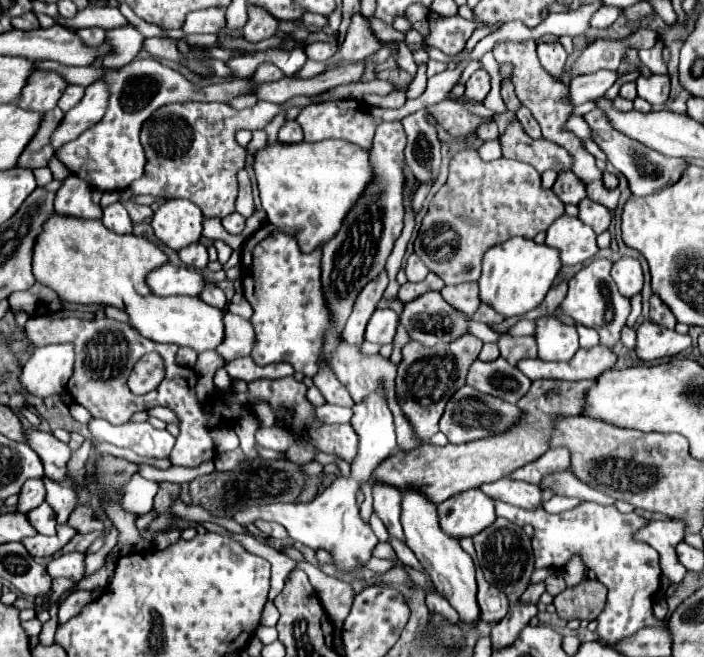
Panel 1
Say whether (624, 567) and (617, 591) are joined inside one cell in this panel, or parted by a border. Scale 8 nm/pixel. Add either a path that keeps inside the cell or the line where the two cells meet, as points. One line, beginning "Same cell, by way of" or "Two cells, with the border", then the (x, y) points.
Same cell, by way of (626, 580)

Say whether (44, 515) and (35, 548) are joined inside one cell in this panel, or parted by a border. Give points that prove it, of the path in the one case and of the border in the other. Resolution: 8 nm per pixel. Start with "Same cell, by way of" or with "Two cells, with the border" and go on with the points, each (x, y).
Two cells, with the border (37, 534), (52, 536), (56, 532), (57, 524)

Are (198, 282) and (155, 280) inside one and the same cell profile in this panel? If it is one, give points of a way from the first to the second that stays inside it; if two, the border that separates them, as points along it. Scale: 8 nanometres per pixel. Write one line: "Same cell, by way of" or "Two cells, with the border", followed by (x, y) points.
Same cell, by way of (179, 286), (172, 279)

